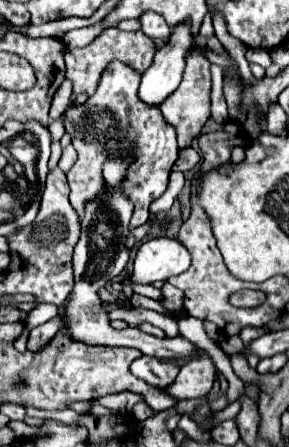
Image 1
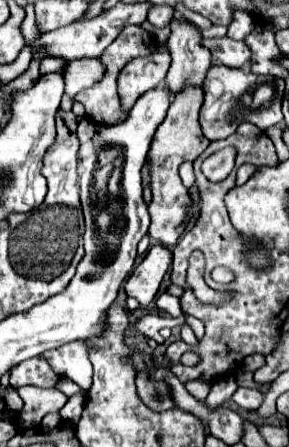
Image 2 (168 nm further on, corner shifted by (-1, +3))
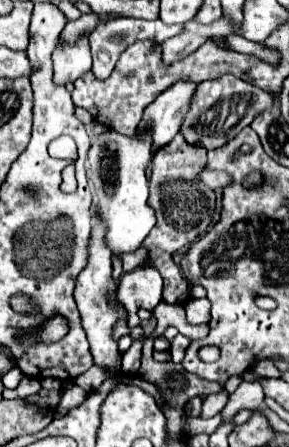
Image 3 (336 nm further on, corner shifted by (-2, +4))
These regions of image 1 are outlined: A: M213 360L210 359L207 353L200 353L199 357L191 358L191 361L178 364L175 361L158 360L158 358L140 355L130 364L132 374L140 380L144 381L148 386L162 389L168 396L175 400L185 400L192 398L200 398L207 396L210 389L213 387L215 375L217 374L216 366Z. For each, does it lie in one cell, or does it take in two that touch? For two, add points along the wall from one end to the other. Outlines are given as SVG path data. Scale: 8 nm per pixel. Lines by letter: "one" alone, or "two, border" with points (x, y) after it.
A: two, border (180, 364), (173, 380), (167, 386), (160, 388)

